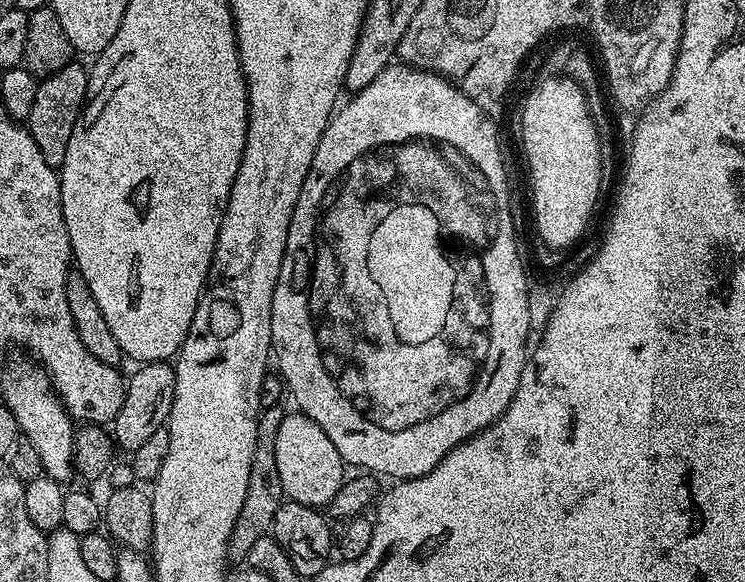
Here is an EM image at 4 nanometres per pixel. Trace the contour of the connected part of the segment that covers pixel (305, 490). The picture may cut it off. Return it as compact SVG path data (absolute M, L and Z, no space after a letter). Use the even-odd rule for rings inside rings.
M303 414L285 415L278 426L278 438L274 442L274 458L278 462L278 478L287 499L320 510L327 506L334 494L344 485L346 465L334 450L334 442L326 438L322 426Z

